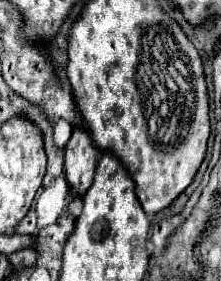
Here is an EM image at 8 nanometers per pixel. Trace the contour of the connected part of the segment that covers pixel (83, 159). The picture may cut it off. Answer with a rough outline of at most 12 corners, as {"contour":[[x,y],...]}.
{"contour":[[75,128],[65,146],[65,178],[73,194],[89,190],[101,152]]}

